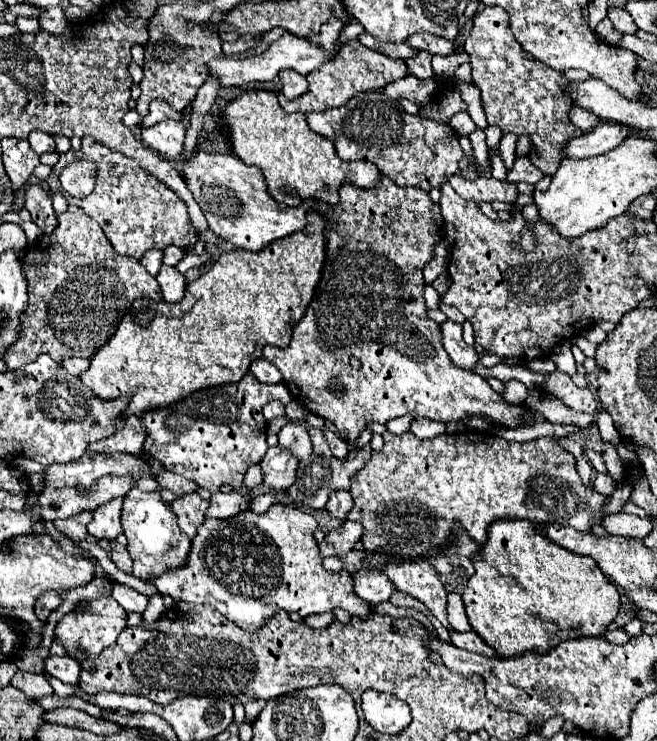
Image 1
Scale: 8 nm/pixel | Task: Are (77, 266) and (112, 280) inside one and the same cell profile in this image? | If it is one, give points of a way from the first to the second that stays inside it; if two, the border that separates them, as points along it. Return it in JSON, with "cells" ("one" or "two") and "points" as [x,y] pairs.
{"cells":"one","points":[[93,276]]}

